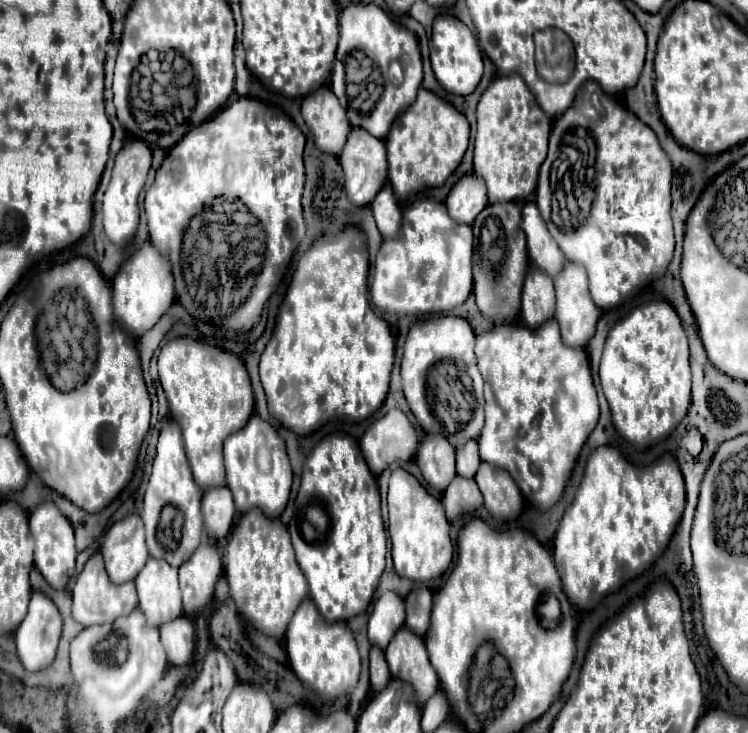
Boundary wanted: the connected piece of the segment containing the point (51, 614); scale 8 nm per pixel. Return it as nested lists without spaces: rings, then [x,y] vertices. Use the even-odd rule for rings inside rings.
[[[34,591],[32,599],[30,599],[28,615],[26,615],[22,625],[14,633],[18,657],[20,657],[20,661],[22,661],[26,671],[36,673],[36,671],[42,671],[42,669],[52,665],[52,661],[56,657],[56,649],[58,649],[60,631],[62,631],[62,617],[60,617],[56,605],[46,595],[42,595],[40,591]]]

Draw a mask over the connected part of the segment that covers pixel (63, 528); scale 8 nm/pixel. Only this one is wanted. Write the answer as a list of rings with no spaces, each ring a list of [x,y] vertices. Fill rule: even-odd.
[[[46,501],[34,509],[30,515],[30,533],[36,541],[34,549],[34,567],[42,573],[42,577],[48,581],[54,589],[66,589],[74,567],[76,567],[76,547],[74,547],[74,531],[70,521],[58,511],[58,507],[52,501]]]

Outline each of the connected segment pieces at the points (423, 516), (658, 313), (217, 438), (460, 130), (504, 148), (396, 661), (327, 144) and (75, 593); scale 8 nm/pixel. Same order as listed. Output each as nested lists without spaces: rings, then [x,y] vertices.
[[[396,469],[390,475],[388,509],[388,533],[392,541],[392,561],[396,573],[410,581],[430,581],[442,577],[452,563],[454,553],[450,541],[450,523],[444,515],[442,503],[432,497],[414,475],[406,473],[404,469]]]
[[[652,301],[618,321],[606,339],[600,361],[600,383],[616,431],[646,449],[670,437],[690,407],[688,339],[680,317],[668,301]]]
[[[190,337],[168,341],[158,355],[160,383],[168,399],[170,417],[180,425],[186,457],[194,481],[202,491],[224,485],[222,443],[228,435],[240,431],[254,413],[254,393],[242,359],[218,347],[198,343]]]
[[[420,89],[414,105],[394,121],[384,139],[388,149],[388,181],[396,191],[396,197],[404,199],[426,187],[442,187],[468,149],[468,133],[470,125],[462,113],[434,93]]]
[[[520,75],[496,77],[478,103],[474,173],[486,181],[488,201],[526,201],[536,189],[538,169],[546,159],[552,119],[544,115]]]
[[[404,627],[392,637],[384,653],[388,659],[390,675],[394,679],[412,683],[412,689],[416,691],[416,703],[424,707],[424,703],[436,693],[436,687],[440,687],[438,675],[428,663],[424,639],[412,635],[412,631]]]
[[[328,87],[304,97],[302,117],[314,135],[314,145],[328,155],[340,155],[352,127],[346,111],[340,107],[336,95]]]
[[[94,553],[88,559],[88,563],[84,565],[82,573],[76,577],[76,583],[72,587],[72,599],[74,599],[74,603],[72,603],[72,617],[82,627],[114,623],[118,617],[130,615],[138,607],[138,595],[136,595],[134,583],[124,583],[124,585],[110,583],[100,553]]]

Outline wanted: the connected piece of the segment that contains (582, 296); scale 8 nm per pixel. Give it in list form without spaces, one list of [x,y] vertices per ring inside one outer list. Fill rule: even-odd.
[[[566,263],[564,271],[554,279],[554,287],[556,287],[554,319],[560,325],[560,333],[562,333],[564,343],[568,343],[568,347],[586,347],[588,341],[596,333],[596,323],[598,323],[598,317],[600,317],[602,311],[590,299],[588,275],[586,275],[584,267],[576,265],[576,263]]]

